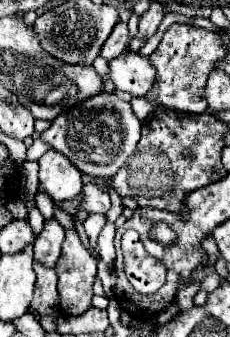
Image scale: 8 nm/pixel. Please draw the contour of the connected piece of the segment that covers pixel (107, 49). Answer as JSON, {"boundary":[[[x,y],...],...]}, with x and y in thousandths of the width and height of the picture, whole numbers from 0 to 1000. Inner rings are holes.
{"boundary":[[[513,62],[504,86],[487,92],[487,110],[470,110],[470,122],[461,122],[452,145],[435,151],[435,163],[443,163],[461,181],[478,181],[478,175],[513,169],[513,163],[530,163],[530,157],[548,151],[557,122],[565,122],[557,74],[548,74],[548,68],[530,68],[530,62]]]}

